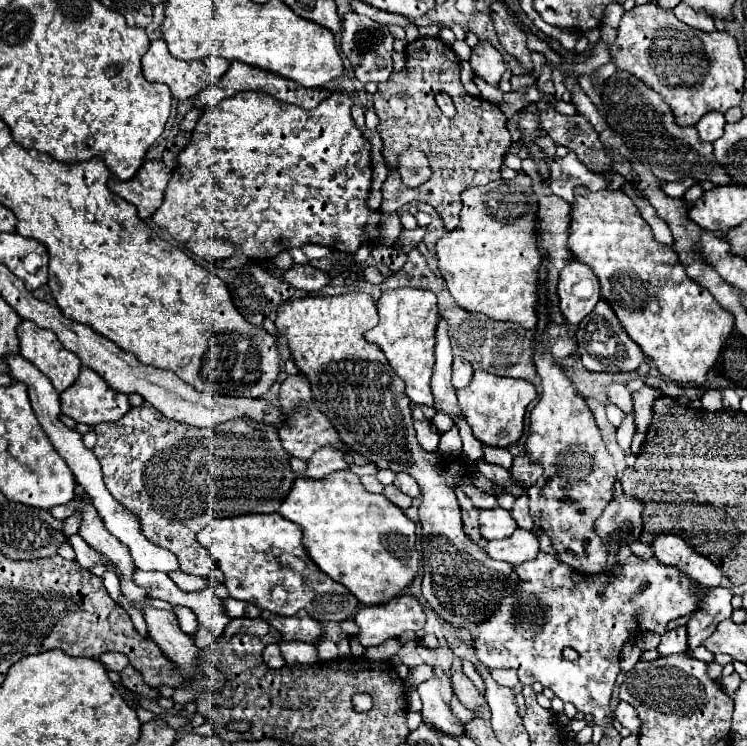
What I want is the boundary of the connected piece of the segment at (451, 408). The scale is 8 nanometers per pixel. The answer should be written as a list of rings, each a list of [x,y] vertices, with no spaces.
[[[440,318],[436,330],[436,366],[430,386],[434,394],[434,408],[456,420],[462,412],[456,400],[456,390],[450,384],[450,374],[452,374],[452,350],[450,350],[444,318]]]

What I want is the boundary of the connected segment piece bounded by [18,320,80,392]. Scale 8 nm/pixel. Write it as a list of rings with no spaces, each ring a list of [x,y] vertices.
[[[22,320],[18,326],[18,338],[20,354],[50,378],[56,392],[62,392],[76,382],[80,358],[74,352],[68,352],[54,332],[40,328],[30,320]]]

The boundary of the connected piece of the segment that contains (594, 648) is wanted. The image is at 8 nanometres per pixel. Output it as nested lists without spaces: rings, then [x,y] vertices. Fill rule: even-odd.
[[[540,552],[534,560],[528,560],[514,568],[520,578],[518,590],[504,596],[498,604],[498,610],[488,620],[476,624],[470,630],[472,648],[478,660],[490,670],[512,668],[518,672],[518,680],[524,686],[540,682],[544,688],[550,688],[560,700],[572,702],[576,710],[592,714],[594,722],[602,730],[606,730],[614,720],[610,712],[610,696],[618,676],[622,646],[630,638],[642,636],[642,632],[654,632],[662,636],[666,634],[668,622],[682,618],[698,608],[698,590],[692,588],[692,580],[676,566],[660,566],[662,564],[656,558],[640,560],[638,556],[630,556],[618,572],[582,574],[560,562],[556,556]],[[642,580],[648,580],[648,588],[640,592]],[[564,648],[574,648],[580,656],[578,662],[564,660]]]

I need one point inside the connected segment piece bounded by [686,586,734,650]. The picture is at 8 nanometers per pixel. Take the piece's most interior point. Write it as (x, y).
(716, 607)

